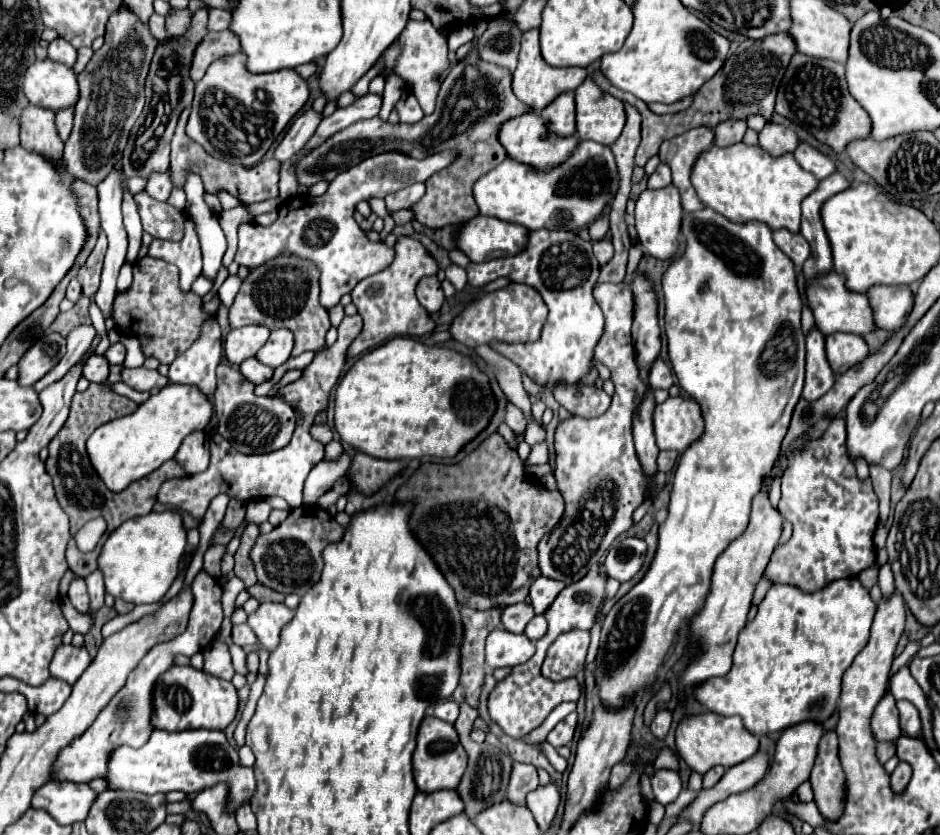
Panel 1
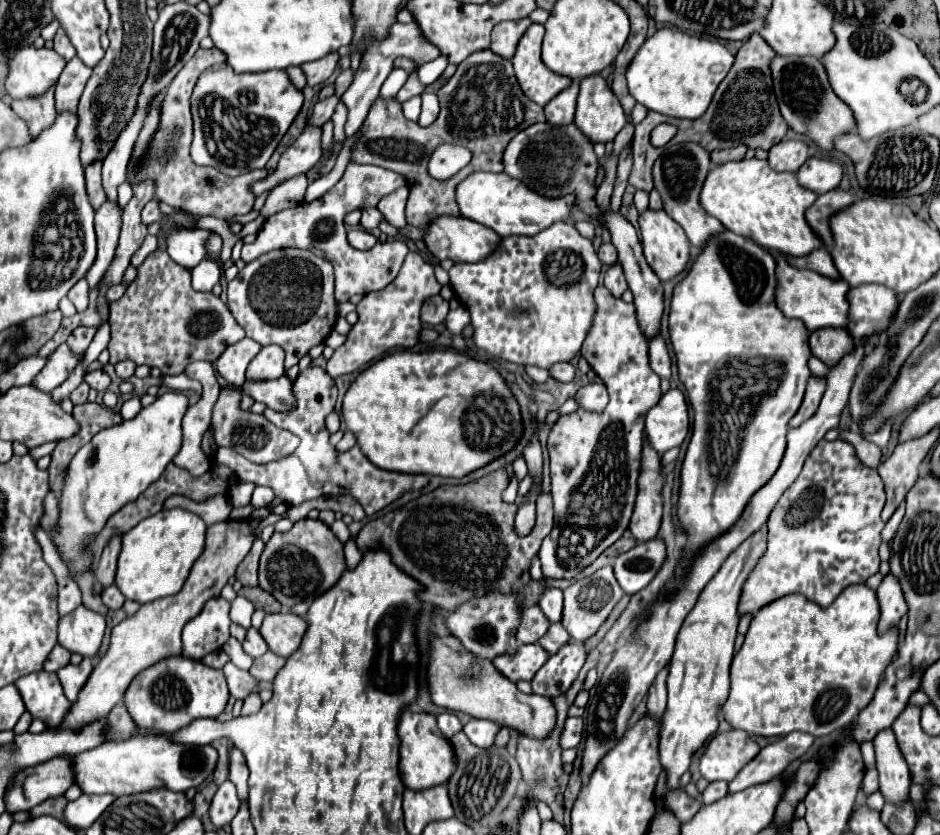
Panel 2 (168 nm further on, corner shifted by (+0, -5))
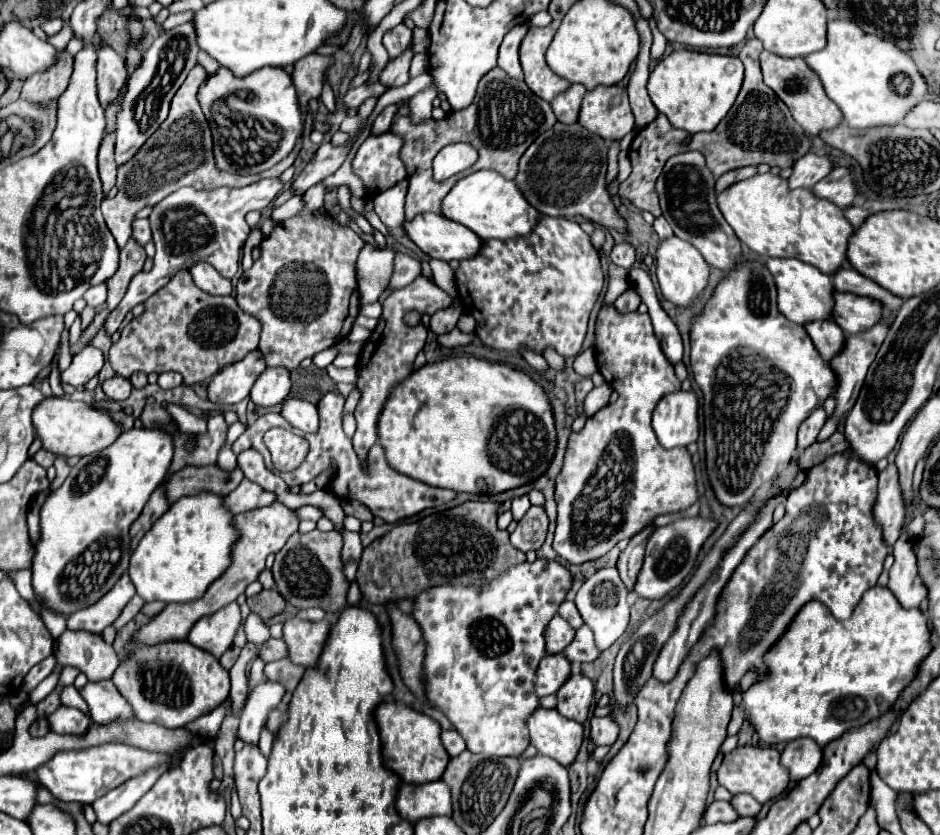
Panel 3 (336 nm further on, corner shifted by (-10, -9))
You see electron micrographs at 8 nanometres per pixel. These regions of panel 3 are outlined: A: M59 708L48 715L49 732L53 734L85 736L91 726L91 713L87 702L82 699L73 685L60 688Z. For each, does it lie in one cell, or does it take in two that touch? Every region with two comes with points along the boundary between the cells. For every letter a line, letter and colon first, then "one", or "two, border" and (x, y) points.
A: two, border (61, 705), (77, 707), (90, 717)

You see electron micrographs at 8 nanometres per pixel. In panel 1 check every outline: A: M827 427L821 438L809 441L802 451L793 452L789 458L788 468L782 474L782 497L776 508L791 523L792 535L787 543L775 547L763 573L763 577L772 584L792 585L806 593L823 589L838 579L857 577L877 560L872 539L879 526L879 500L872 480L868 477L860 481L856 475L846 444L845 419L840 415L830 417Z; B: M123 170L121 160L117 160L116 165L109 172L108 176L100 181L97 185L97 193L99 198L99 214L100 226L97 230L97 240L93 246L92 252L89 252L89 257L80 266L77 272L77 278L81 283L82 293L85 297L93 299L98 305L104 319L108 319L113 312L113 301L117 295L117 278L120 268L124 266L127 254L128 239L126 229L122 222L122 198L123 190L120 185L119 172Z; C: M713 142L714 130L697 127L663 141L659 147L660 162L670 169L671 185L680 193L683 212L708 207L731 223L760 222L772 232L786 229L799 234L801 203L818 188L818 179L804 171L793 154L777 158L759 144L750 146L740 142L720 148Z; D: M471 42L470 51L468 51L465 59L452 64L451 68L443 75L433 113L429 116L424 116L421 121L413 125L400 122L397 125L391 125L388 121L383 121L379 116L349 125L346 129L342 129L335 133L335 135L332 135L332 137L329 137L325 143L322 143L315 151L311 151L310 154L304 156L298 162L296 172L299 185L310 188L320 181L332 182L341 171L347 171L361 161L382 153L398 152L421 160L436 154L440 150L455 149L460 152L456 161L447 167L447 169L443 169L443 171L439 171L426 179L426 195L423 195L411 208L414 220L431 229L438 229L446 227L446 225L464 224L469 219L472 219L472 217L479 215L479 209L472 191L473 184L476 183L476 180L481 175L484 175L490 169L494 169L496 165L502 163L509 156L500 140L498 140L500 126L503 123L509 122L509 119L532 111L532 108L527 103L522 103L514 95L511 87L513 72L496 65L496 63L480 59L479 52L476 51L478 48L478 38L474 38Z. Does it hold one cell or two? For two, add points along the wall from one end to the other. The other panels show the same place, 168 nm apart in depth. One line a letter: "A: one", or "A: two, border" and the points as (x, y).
A: one
B: two, border (101, 227), (106, 236), (107, 247), (100, 272), (99, 284), (92, 298)
C: two, border (713, 145), (696, 159), (690, 174), (690, 182), (695, 195), (705, 206)
D: one

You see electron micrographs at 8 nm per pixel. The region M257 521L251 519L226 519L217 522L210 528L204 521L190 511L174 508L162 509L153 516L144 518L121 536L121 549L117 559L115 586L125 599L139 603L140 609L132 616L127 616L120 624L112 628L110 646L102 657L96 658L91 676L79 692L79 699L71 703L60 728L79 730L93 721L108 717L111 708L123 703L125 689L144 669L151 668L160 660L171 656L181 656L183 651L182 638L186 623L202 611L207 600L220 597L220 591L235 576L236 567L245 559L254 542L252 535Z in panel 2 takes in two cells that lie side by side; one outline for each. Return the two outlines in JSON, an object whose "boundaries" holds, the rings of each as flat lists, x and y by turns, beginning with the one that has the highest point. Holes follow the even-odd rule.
{"boundaries":[[[181,508,162,509,134,525,121,536,115,574,115,586,121,595,143,605,180,592,194,561,204,550,206,530,197,514]],[[226,519,207,528,204,550,194,561,180,592,141,605,134,615,127,616,112,628,108,650,102,657,96,658,91,676,81,688,79,699,71,703,60,728,79,730,93,721,108,717,111,708,123,703,125,689,140,672,160,660,185,654,182,645,184,626,202,611,207,600,220,597,222,588,235,576,236,567,252,549,255,539,252,533,257,524,251,519]]]}

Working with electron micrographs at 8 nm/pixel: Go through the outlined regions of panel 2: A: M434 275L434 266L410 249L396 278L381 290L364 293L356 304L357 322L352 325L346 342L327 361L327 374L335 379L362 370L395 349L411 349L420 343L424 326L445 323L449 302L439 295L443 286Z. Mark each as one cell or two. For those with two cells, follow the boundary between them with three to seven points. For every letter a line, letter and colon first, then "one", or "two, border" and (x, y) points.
A: two, border (438, 294), (430, 295), (420, 306), (420, 320), (424, 325)

